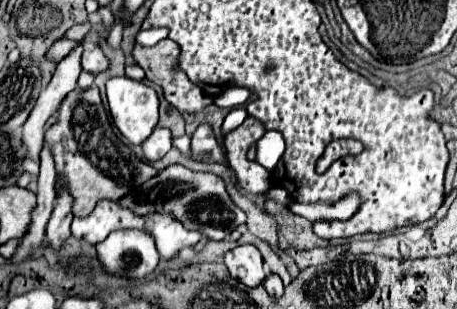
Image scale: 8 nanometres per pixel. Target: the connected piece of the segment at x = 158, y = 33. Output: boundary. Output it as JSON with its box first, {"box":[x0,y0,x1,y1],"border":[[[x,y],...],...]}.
{"box":[137,27,167,45],"border":[[[153,27],[153,29],[145,29],[145,31],[139,31],[137,35],[137,43],[139,45],[157,45],[161,39],[167,37],[167,29],[163,27]]]}

